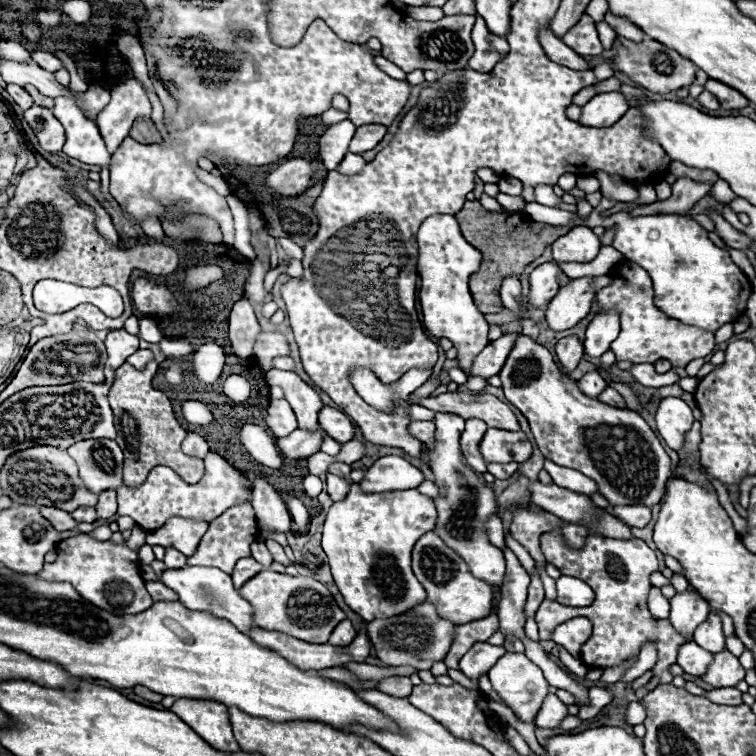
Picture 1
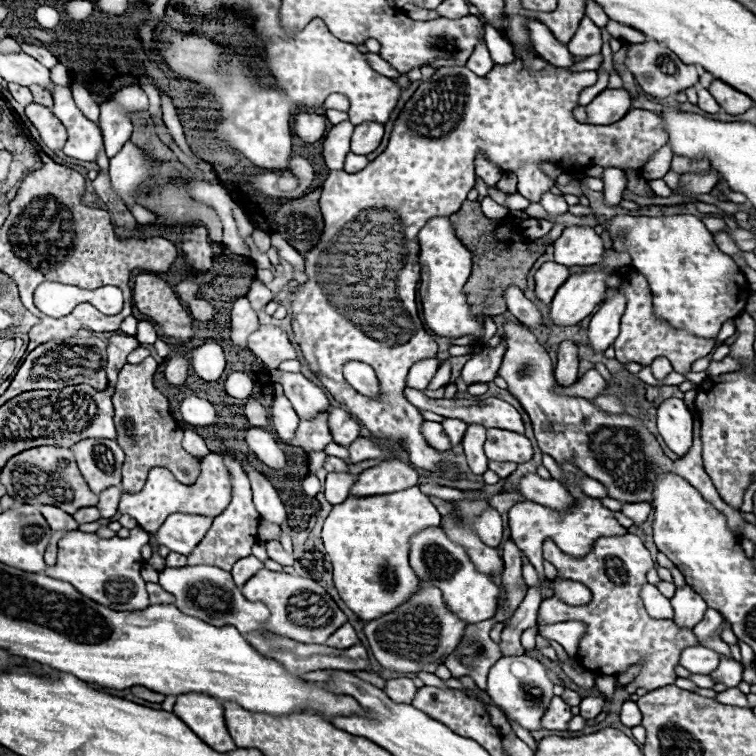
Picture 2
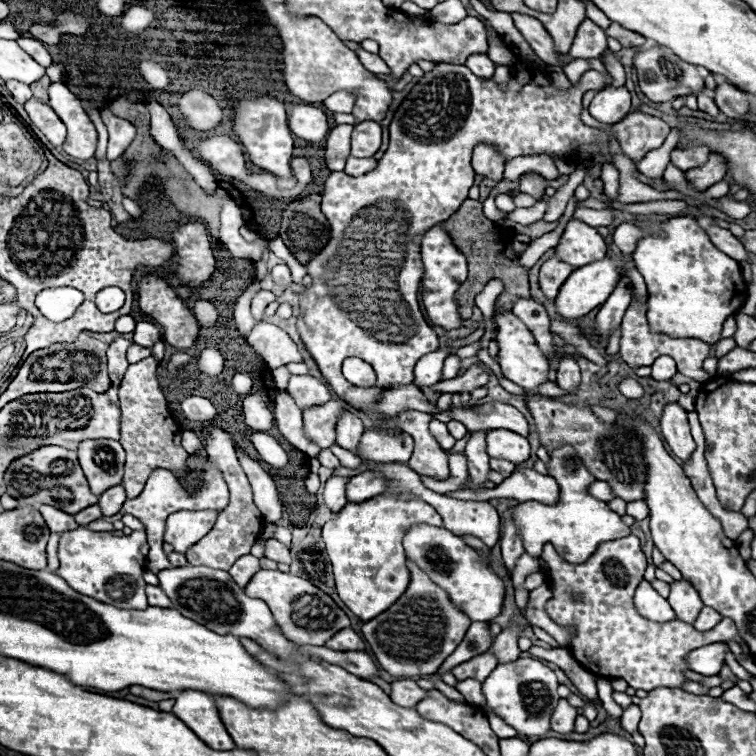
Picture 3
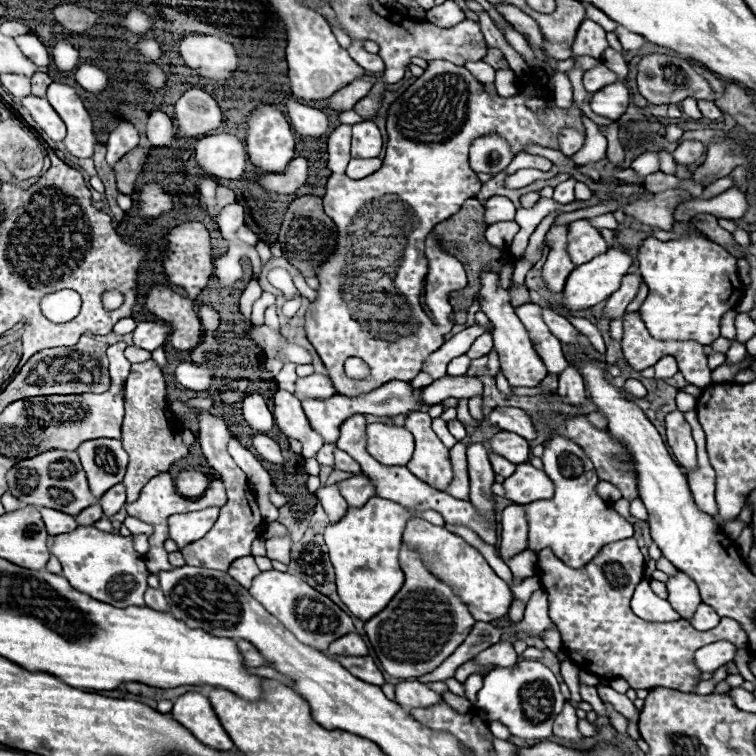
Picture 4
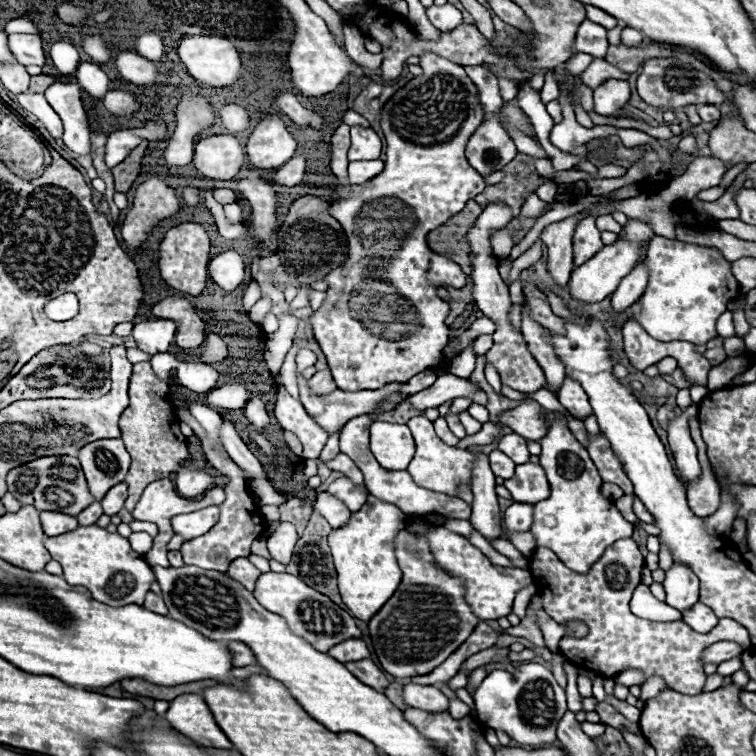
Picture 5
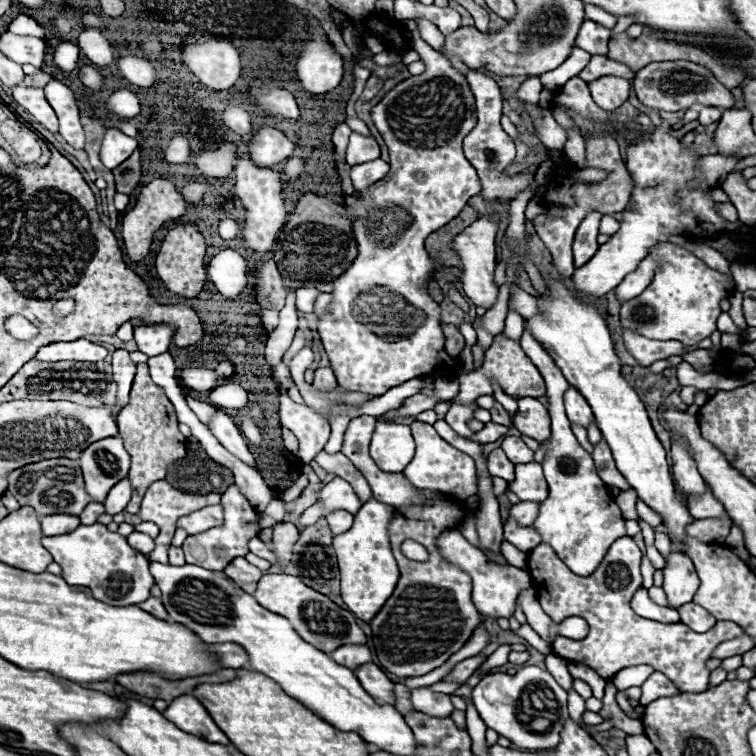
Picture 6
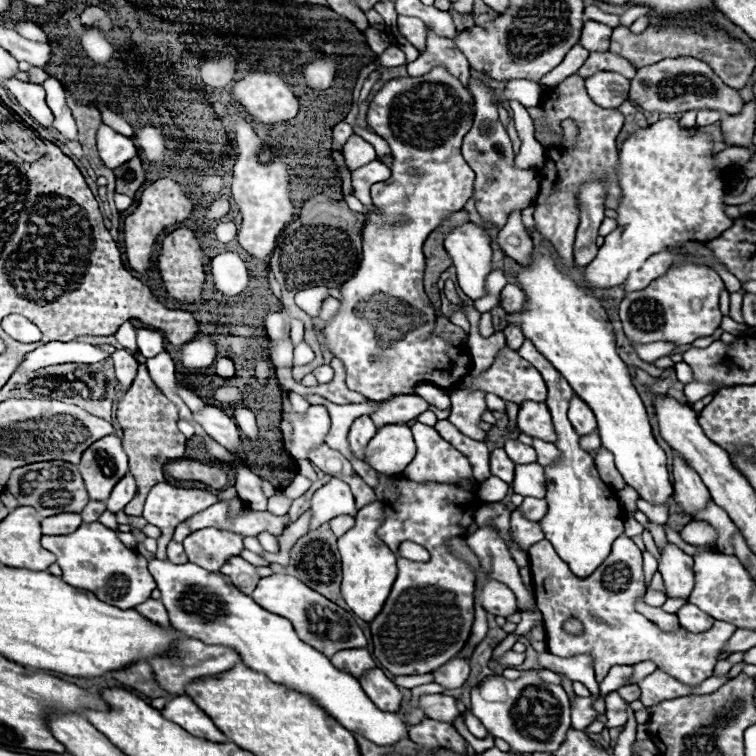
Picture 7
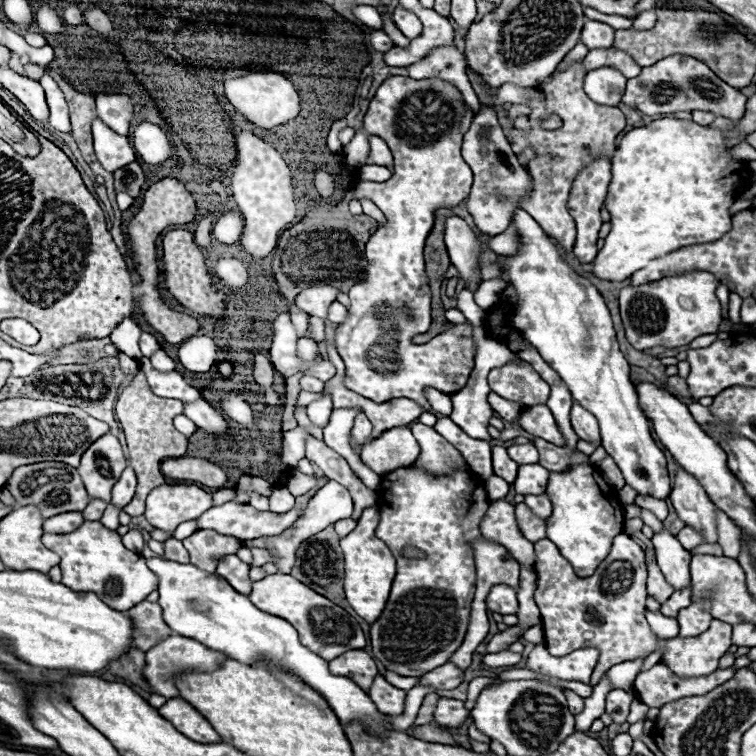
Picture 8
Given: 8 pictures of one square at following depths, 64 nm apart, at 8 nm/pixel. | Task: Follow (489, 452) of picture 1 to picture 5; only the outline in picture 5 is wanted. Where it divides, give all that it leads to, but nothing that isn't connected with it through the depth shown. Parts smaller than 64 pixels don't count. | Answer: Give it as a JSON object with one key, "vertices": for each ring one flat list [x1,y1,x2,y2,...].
{"vertices":[[506,434,498,440,498,450,502,450,508,458,512,458,516,464,524,464,530,458,526,440,518,434]]}

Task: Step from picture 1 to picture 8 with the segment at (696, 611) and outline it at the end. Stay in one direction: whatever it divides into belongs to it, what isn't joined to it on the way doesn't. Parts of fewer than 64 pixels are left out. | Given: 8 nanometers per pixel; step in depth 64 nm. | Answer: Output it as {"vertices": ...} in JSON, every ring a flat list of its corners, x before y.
{"vertices":[[664,528,660,534,652,538,658,566,664,578,674,586,674,590,682,590,690,584,690,558,692,554,680,546,680,542]]}

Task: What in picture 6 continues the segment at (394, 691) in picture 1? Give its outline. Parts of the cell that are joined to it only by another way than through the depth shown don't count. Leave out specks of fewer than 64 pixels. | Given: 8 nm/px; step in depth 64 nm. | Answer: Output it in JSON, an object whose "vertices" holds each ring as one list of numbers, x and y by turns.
{"vertices":[[414,688,410,690,410,702,416,710,434,716,434,718,446,718,452,714,454,706,450,702,448,694,432,692,430,688]]}

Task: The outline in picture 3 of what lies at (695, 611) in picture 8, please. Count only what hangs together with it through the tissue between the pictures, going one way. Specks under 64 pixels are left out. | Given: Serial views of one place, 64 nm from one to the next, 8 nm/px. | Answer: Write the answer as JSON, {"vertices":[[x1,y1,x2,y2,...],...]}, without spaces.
{"vertices":[[704,606,702,612,700,612,700,616,698,616,698,620,694,622,694,628,696,628,698,632,708,632,708,630,712,630,720,620,722,620,722,616,720,616,716,610]]}

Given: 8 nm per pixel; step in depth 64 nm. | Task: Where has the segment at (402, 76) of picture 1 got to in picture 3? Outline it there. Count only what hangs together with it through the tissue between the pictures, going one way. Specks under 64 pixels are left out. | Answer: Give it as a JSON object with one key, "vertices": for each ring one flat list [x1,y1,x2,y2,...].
{"vertices":[[358,48,356,54,360,56,362,64,364,64,370,72,374,72,374,74,390,74,390,68,386,66,386,62,382,62,382,58,380,58,378,54,370,54,370,52,362,50,362,48]]}

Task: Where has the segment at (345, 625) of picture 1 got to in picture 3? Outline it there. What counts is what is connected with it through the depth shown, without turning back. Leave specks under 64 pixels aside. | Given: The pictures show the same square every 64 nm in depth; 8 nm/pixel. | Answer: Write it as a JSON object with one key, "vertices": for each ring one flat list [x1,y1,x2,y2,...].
{"vertices":[[346,628,346,630,340,630,338,634,334,634,326,642,326,646,332,650,364,650,362,638,352,628]]}

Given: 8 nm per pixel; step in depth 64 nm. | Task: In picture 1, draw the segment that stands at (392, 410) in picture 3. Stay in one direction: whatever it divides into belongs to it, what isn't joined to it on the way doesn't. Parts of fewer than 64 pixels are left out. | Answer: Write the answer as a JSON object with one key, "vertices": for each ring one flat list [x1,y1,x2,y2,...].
{"vertices":[[446,392,440,396,428,396,420,400,420,406,434,412,458,414,462,418,480,418,490,428,520,430,520,424,508,404,500,402,492,394,472,394,472,392]]}

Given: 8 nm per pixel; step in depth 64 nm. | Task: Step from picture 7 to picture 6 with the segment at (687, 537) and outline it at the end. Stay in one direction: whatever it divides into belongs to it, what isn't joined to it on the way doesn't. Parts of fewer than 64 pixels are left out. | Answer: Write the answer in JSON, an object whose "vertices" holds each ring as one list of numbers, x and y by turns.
{"vertices":[[724,512,720,518,706,518,706,520,696,520,690,528,688,534,702,540,702,542,722,542,732,526,732,518]]}

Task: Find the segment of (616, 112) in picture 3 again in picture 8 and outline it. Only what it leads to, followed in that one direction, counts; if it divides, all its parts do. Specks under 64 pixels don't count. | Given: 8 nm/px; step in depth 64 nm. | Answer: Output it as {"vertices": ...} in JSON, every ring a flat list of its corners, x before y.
{"vertices":[[598,68,586,74,584,90,602,106,618,106,626,90,626,78,614,68]]}

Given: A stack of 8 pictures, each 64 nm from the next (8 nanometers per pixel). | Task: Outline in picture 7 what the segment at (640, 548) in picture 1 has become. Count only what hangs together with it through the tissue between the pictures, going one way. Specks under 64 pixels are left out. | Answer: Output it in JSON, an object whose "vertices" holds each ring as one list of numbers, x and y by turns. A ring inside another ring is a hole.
{"vertices":[[618,536,614,540,610,556,588,578,574,576,568,564,560,560,552,544,546,540,534,544,528,550,528,558,532,570,532,590,546,622,550,654,592,656,598,682,604,680,612,666,632,666,652,660,660,670,666,670,666,674,678,678,678,682,686,686,700,686,706,678,712,676,722,648,736,630,734,624,716,620,714,626,706,630,706,634,686,634,682,628,676,628,674,632,662,632,658,626,654,626,654,622,638,614,634,610,634,602,646,592,642,574,642,550,628,536],[568,618,578,618,584,624,584,632,580,636,572,636,562,630]]}

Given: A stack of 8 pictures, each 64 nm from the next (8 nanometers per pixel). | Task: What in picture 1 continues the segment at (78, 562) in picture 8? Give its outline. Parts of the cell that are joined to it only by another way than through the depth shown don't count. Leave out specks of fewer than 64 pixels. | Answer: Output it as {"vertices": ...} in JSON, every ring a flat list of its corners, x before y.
{"vertices":[[134,526,132,538,126,540,124,546,108,542,98,542,88,534,78,534,66,538,58,544,58,558,52,564,44,564,44,570,36,576,46,582,70,582,78,594,90,604,112,612,112,614,140,614,150,608,154,602,144,588,144,580,140,576,140,560,138,548,146,542,146,530]]}

